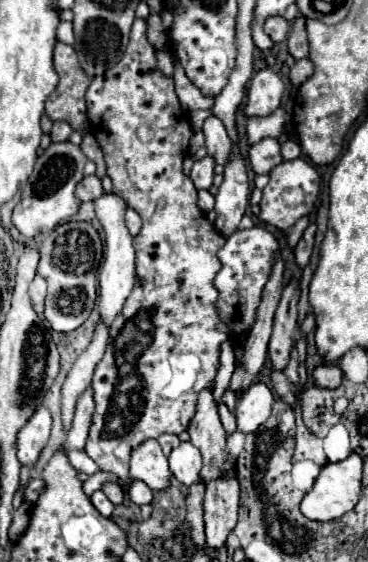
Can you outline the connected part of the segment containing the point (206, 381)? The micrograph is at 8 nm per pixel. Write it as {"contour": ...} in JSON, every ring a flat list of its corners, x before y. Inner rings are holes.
{"contour":[[135,20,131,42,123,58,103,76,93,78,87,90,87,112,93,126,91,134,105,154,107,174,113,180,115,194,125,198,127,206,135,208,143,218,143,228,133,238,137,252,137,282,123,312,119,312,111,324,111,340,93,374,95,414,85,446,85,452,101,470,117,474,119,480,129,486,131,450,143,440,159,438,165,432,181,434,195,416,199,392,211,386,217,374,219,344,229,338,227,324,219,320,219,310,215,308,219,292,213,284,221,270,217,252,223,248,225,236,219,234,197,208,197,188,181,170,193,132,175,94,173,78,157,68,157,52,145,36,145,20],[141,126,151,128,149,140,139,136]]}

